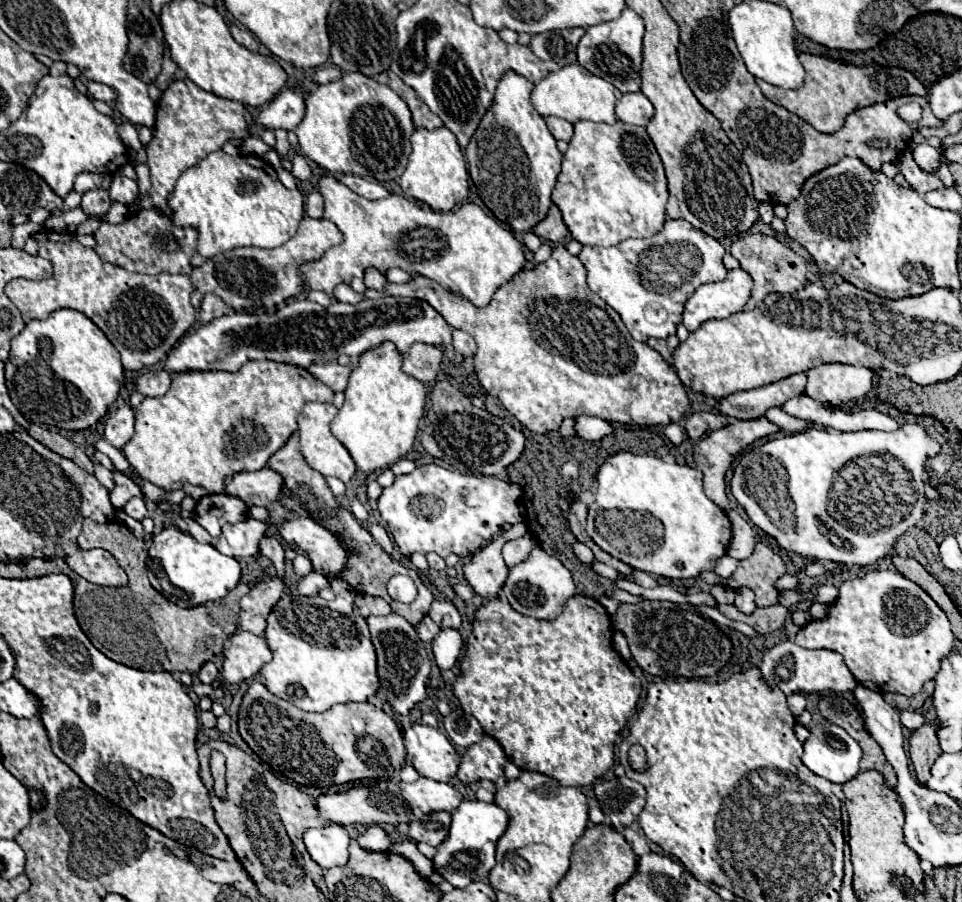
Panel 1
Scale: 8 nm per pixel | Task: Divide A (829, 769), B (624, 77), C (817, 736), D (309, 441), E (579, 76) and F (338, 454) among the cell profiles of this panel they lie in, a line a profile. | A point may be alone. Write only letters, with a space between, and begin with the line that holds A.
A C
B
D F
E

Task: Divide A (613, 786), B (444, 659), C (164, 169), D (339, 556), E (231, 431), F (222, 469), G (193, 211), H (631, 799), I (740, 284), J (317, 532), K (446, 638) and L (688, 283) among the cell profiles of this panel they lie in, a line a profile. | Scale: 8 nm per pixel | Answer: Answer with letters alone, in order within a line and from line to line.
A H
B K
C
D J
E F
G
I
L

